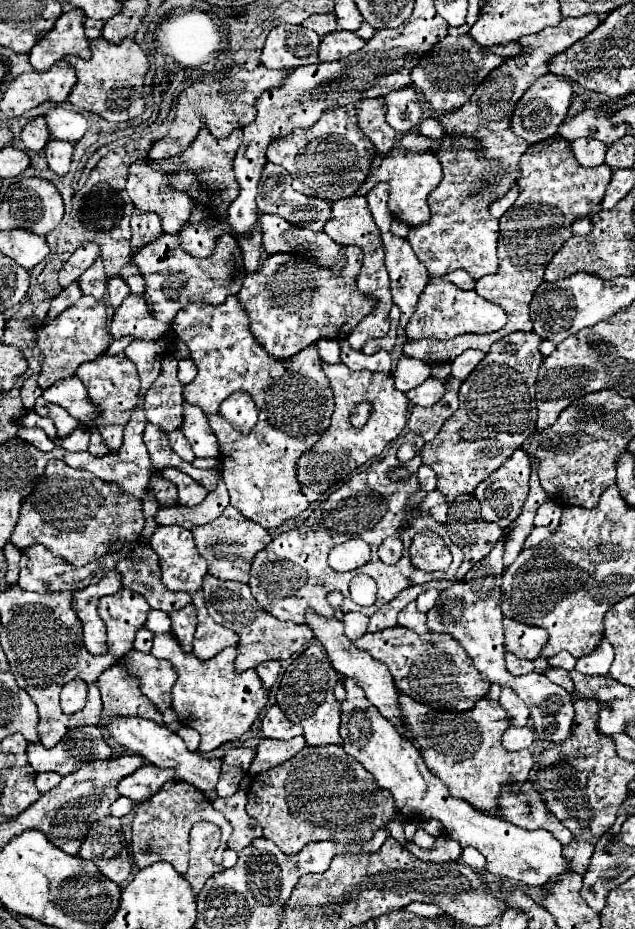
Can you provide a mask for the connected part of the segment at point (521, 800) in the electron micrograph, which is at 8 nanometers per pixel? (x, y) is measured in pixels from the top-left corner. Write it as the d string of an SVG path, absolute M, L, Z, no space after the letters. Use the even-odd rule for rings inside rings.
M525 784L519 794L509 794L507 790L503 790L499 804L503 808L501 818L515 826L527 830L537 830L537 828L549 830L563 846L567 846L573 838L571 830L567 830L551 812L547 812L539 792L535 792L531 784Z

